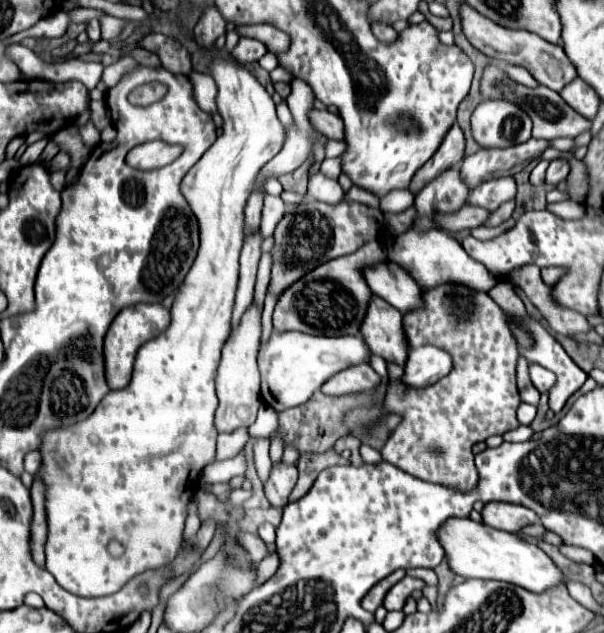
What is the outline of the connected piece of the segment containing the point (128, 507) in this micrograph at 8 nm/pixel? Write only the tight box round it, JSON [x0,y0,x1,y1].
[33,58,283,598]

